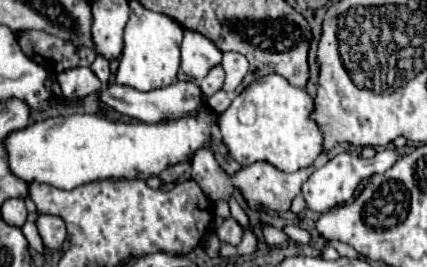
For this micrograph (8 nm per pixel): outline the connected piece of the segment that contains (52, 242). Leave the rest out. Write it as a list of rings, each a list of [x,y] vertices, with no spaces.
[[[39,214],[35,224],[37,224],[37,230],[43,238],[43,244],[51,250],[59,250],[63,240],[67,238],[63,220],[59,216],[53,216],[53,214]]]

